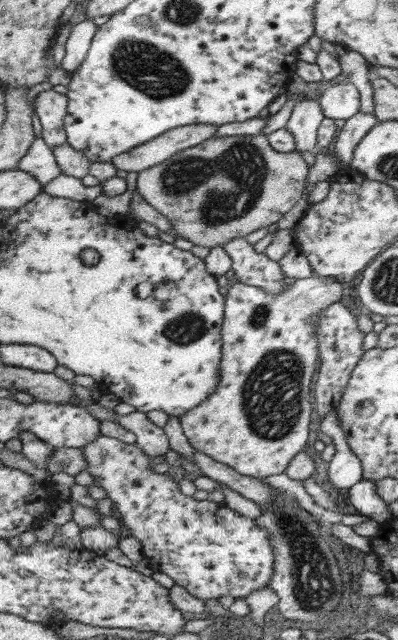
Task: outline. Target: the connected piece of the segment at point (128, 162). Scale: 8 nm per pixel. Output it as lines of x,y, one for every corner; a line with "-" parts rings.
206,123
186,125
165,132
139,147
116,156
112,163
129,173
141,173
164,160
171,159
180,151
202,144
217,136
221,126

